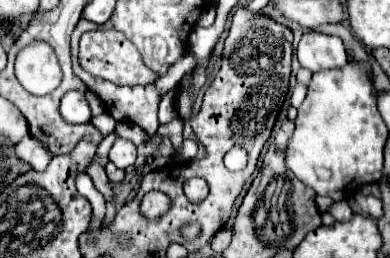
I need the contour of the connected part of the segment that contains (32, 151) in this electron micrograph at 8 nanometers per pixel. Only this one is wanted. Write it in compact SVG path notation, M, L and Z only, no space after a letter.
M26 135L16 145L16 153L22 161L30 163L32 169L36 169L36 171L44 171L52 161L52 153L48 153L48 147L42 141L34 139L32 135Z

